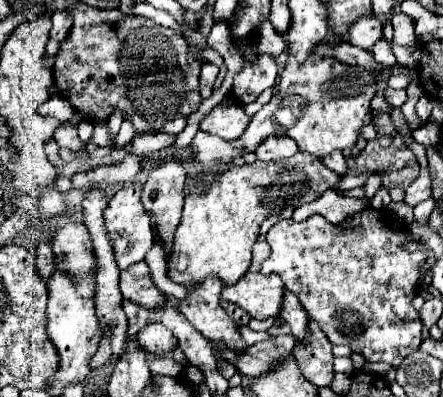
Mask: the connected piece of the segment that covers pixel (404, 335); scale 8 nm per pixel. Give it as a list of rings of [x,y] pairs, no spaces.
[[[366,207],[364,211],[360,211],[358,215],[354,217],[348,217],[344,223],[340,225],[332,225],[328,223],[322,215],[312,215],[308,217],[306,221],[292,221],[292,219],[280,219],[276,225],[270,227],[268,235],[266,235],[266,241],[272,249],[270,257],[262,263],[262,273],[278,273],[286,285],[286,289],[290,289],[292,293],[298,295],[302,307],[306,309],[306,313],[316,319],[320,323],[320,329],[326,333],[326,337],[330,339],[332,345],[348,345],[352,351],[358,351],[366,357],[366,361],[384,361],[392,367],[398,367],[402,363],[402,359],[406,355],[410,355],[412,351],[418,349],[418,343],[422,341],[422,321],[418,321],[418,311],[412,307],[410,299],[414,297],[416,293],[416,283],[418,283],[418,265],[426,261],[426,255],[424,255],[424,245],[420,245],[408,231],[402,231],[400,225],[396,223],[396,219],[390,219],[392,215],[388,213],[388,209],[372,209],[372,207]]]

